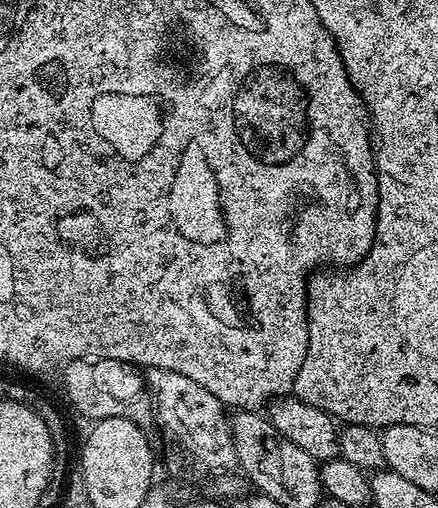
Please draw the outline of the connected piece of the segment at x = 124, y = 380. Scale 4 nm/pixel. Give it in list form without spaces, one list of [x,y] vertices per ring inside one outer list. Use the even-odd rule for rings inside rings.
[[[80,359],[77,365],[69,367],[67,385],[73,405],[88,416],[96,416],[98,421],[125,417],[144,429],[149,427],[151,421],[154,422],[154,403],[146,378],[132,363],[119,362],[116,359]]]

